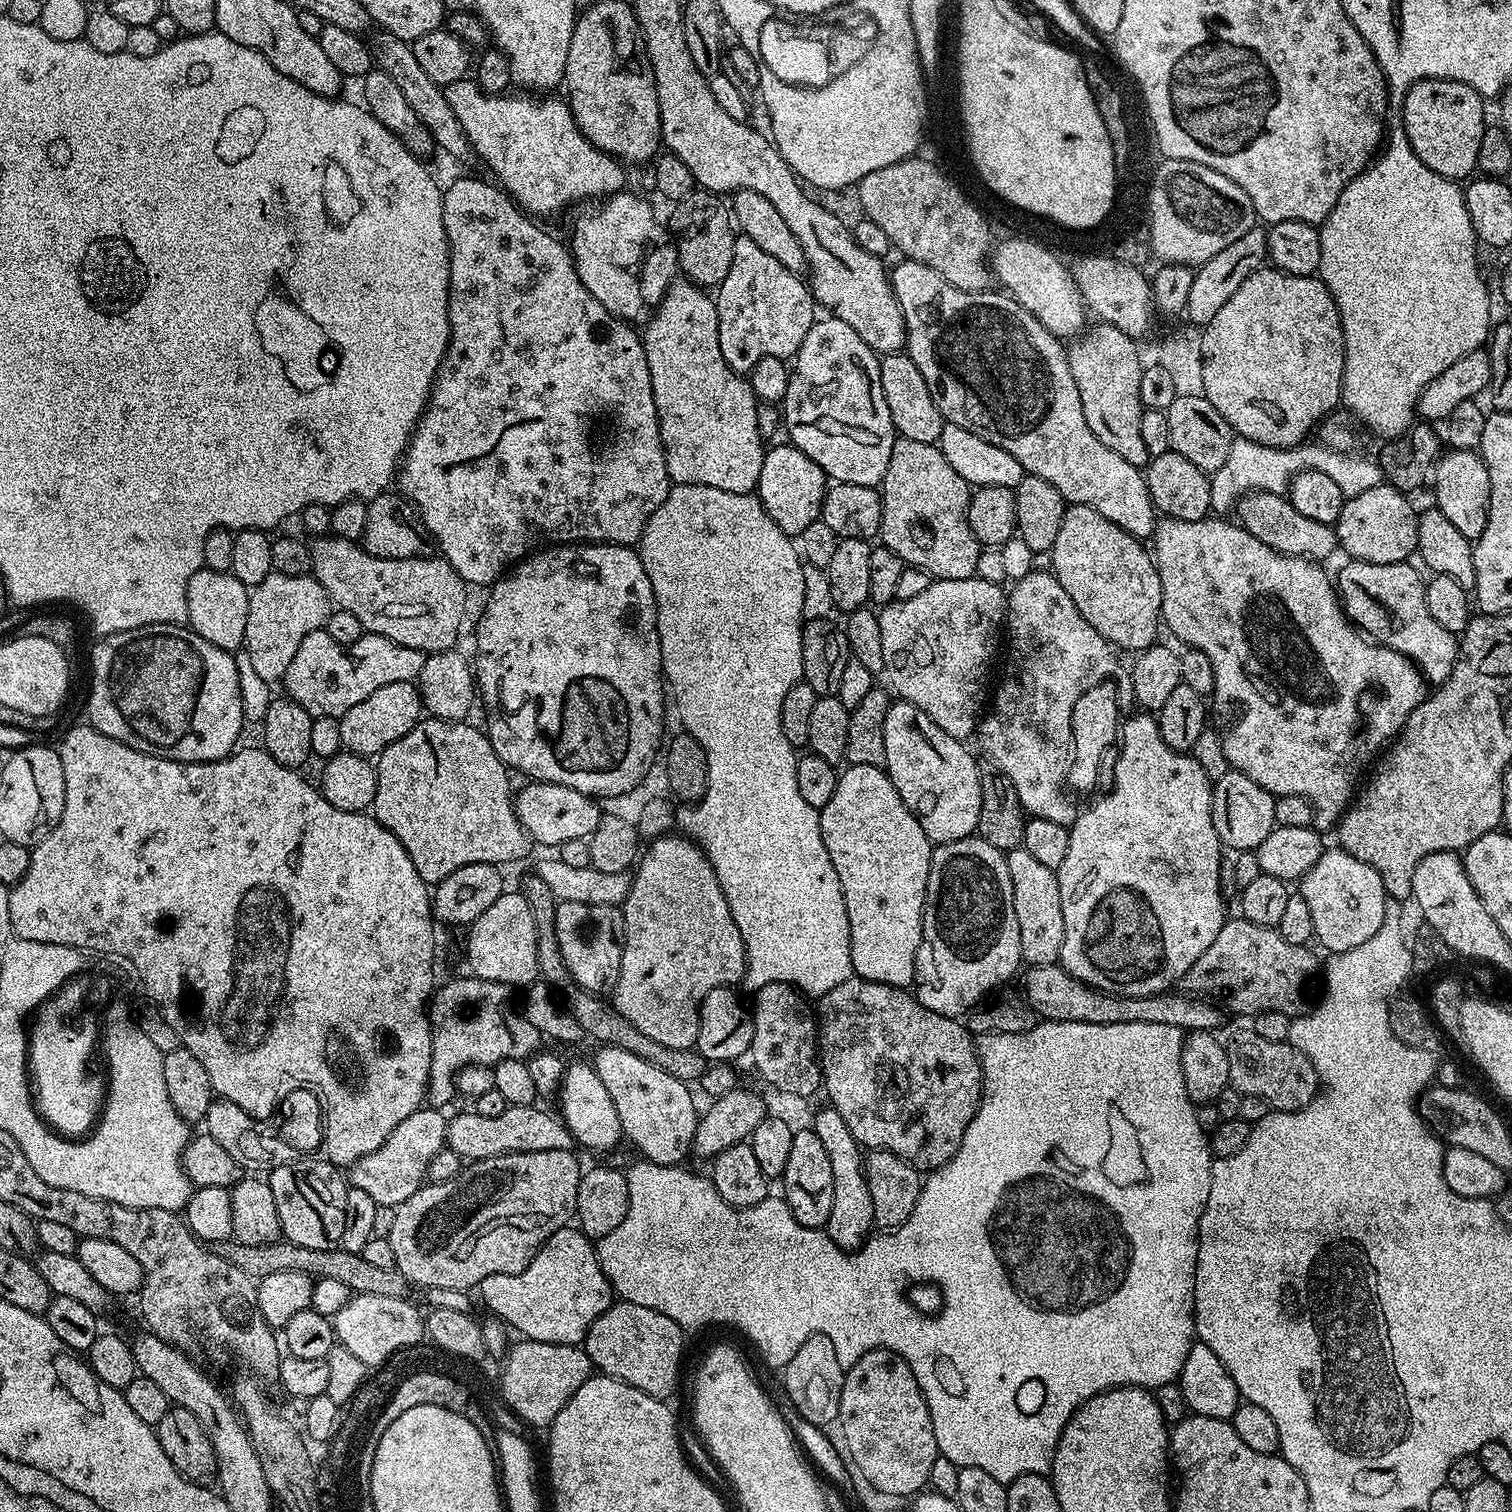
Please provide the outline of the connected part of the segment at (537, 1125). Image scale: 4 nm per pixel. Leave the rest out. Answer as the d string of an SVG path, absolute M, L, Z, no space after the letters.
M510 1104L495 1118L482 1118L475 1110L460 1112L448 1122L447 1147L455 1150L465 1161L485 1160L498 1154L511 1152L537 1152L538 1150L573 1151L570 1130L555 1111L547 1112L536 1104Z

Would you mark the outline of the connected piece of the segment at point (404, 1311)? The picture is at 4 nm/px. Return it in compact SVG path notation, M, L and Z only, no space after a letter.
M355 1294L349 1295L347 1302L338 1310L338 1314L331 1317L332 1328L336 1331L338 1344L350 1350L351 1354L360 1359L363 1363L369 1365L372 1370L380 1367L387 1362L390 1357L395 1356L396 1352L404 1348L414 1347L421 1343L426 1336L426 1320L414 1305L408 1301L408 1298L399 1296L398 1298L381 1298L379 1294Z

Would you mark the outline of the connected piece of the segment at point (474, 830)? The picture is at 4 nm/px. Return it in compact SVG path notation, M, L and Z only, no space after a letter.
M422 718L414 726L414 730L410 730L410 734L402 734L402 738L398 738L398 742L390 742L390 746L386 746L386 750L382 750L379 756L375 757L374 767L376 770L376 793L370 809L371 815L375 816L383 828L390 830L390 834L394 834L394 838L398 838L398 842L402 842L410 862L414 862L414 870L418 870L418 874L424 879L425 884L438 885L447 875L454 873L454 870L459 870L462 866L469 866L470 863L505 866L504 864L510 863L511 860L520 860L527 854L530 837L520 824L520 819L516 817L514 787L512 788L511 782L508 781L509 769L498 758L494 746L481 729L471 728L468 724L454 720Z

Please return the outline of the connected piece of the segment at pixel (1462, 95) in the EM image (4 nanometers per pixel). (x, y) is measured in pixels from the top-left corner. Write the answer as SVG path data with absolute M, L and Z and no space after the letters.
M1420 80L1403 93L1404 121L1402 127L1408 145L1422 158L1434 174L1442 174L1450 182L1463 176L1471 177L1477 171L1478 145L1486 127L1484 121L1485 97L1470 86L1453 80Z

